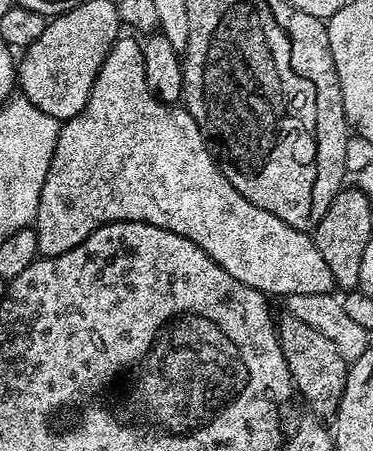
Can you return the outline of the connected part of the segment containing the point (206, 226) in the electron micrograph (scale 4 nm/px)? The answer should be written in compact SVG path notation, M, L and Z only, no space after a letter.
M128 35L118 36L111 46L95 78L95 86L91 86L87 106L83 106L75 118L62 123L55 154L43 182L43 194L39 194L35 221L38 253L41 256L67 254L67 250L82 244L97 228L120 220L134 220L191 238L191 242L219 262L231 278L239 278L243 286L264 292L266 297L332 293L335 285L331 269L323 262L323 254L319 254L312 235L287 226L287 222L275 218L275 214L267 214L267 210L259 210L259 206L247 202L247 198L227 182L217 165L217 157L189 111L184 106L164 104L147 90L142 41Z

